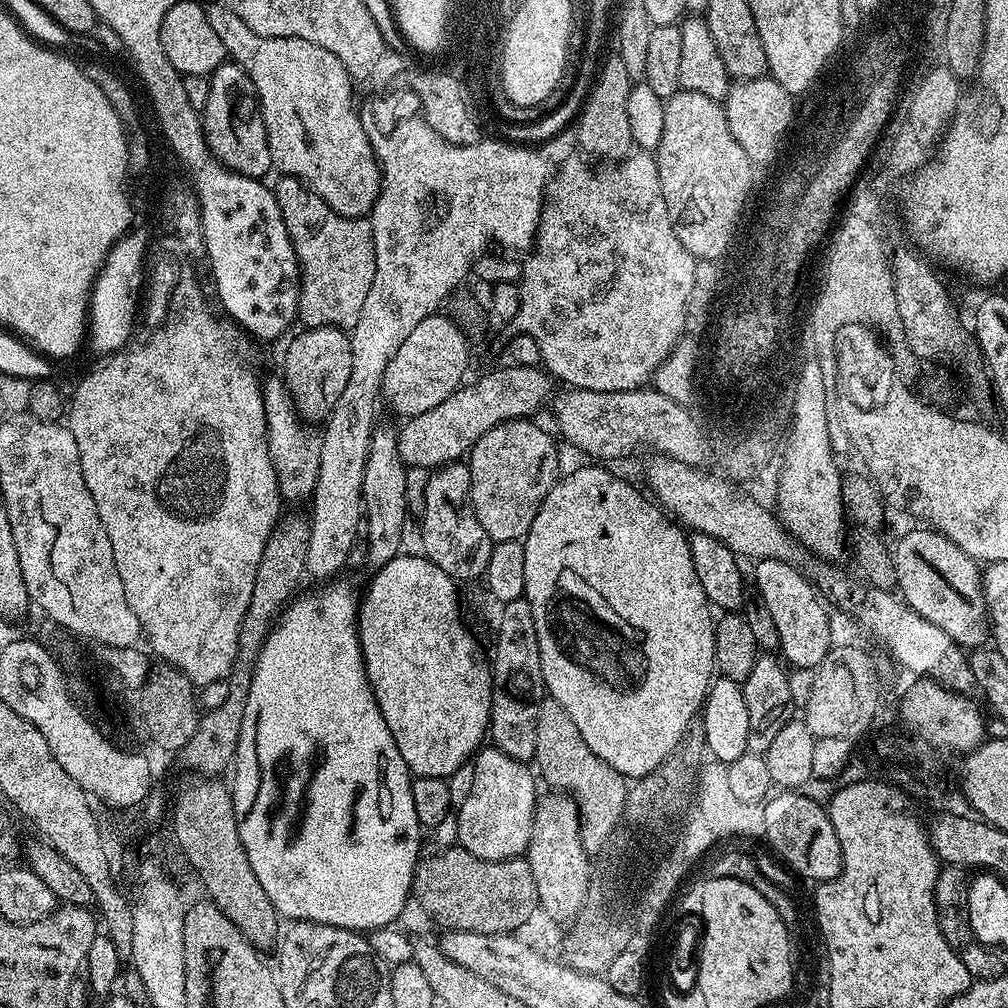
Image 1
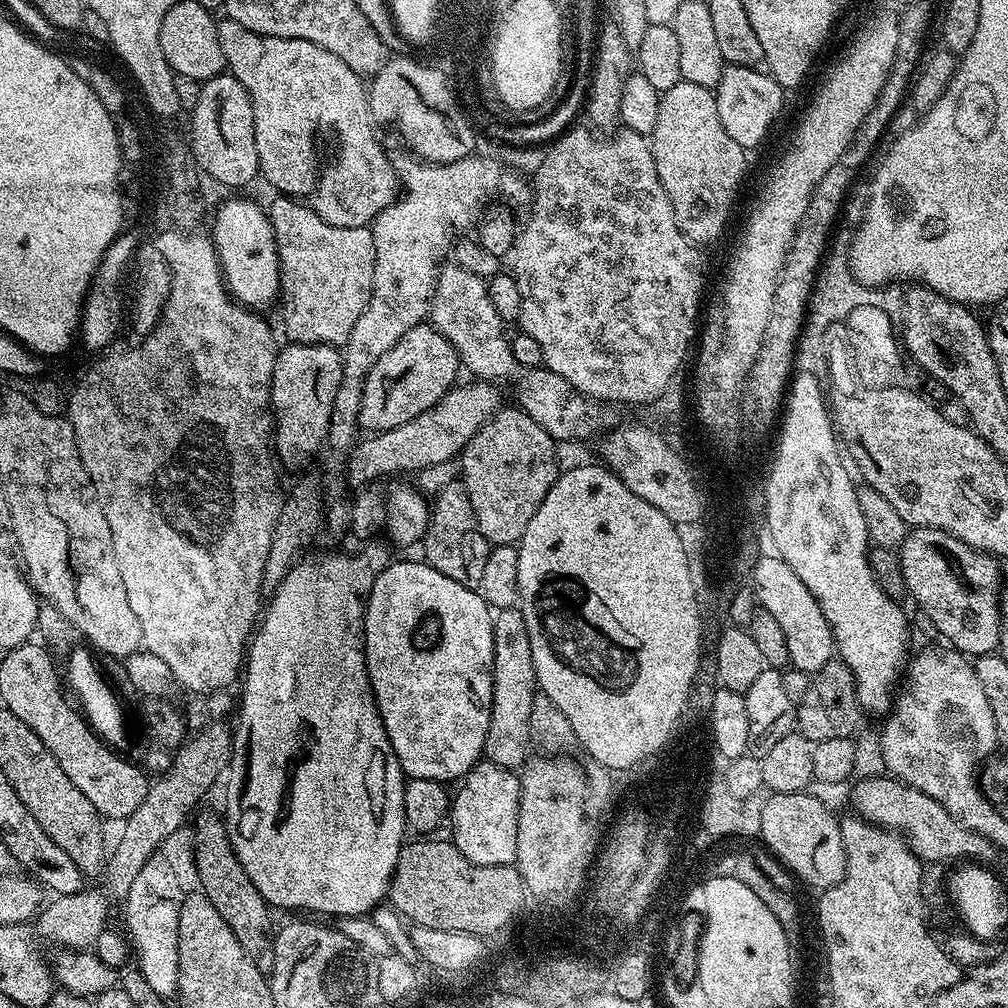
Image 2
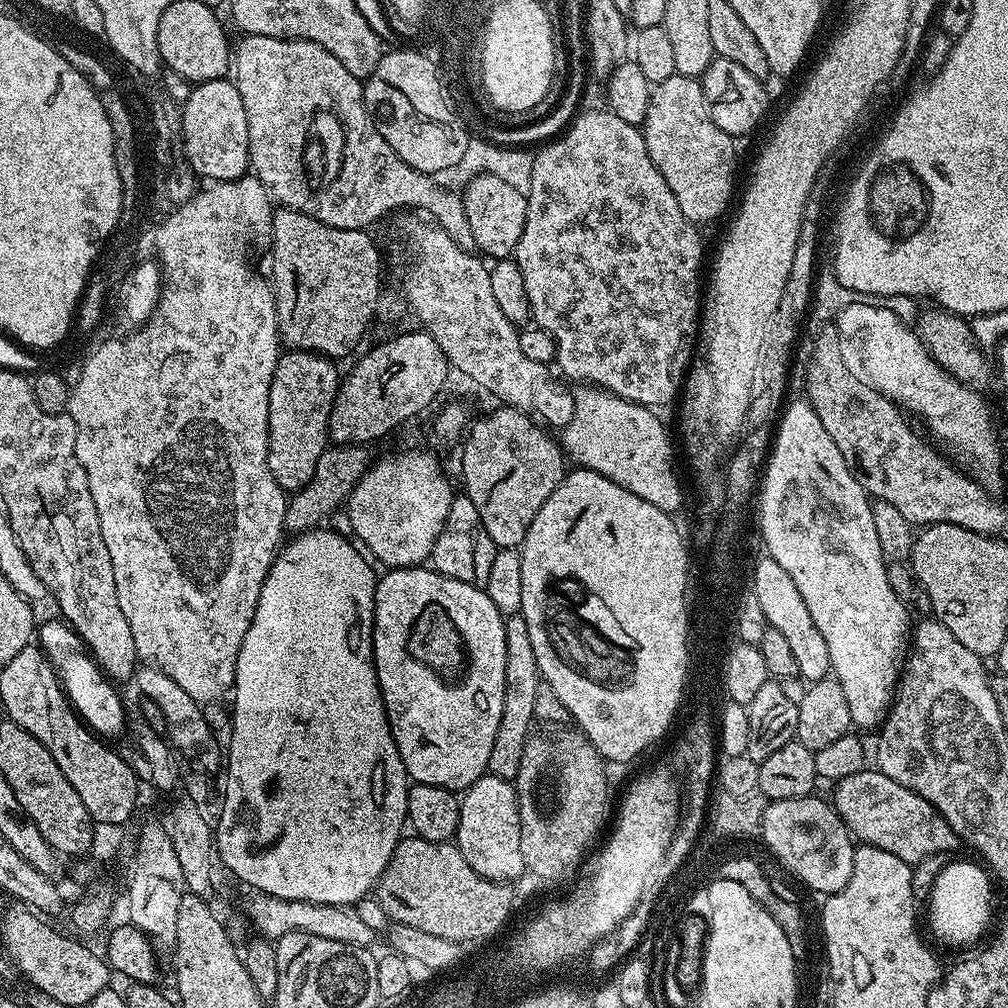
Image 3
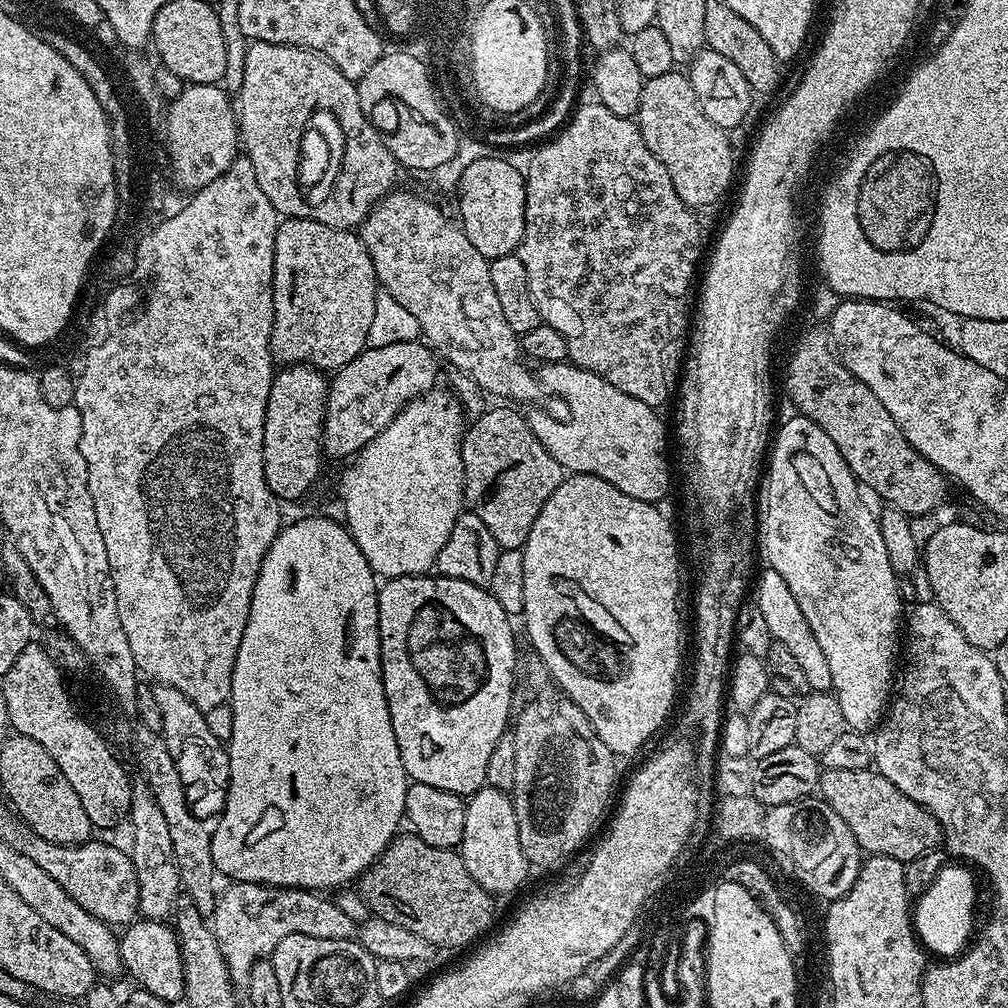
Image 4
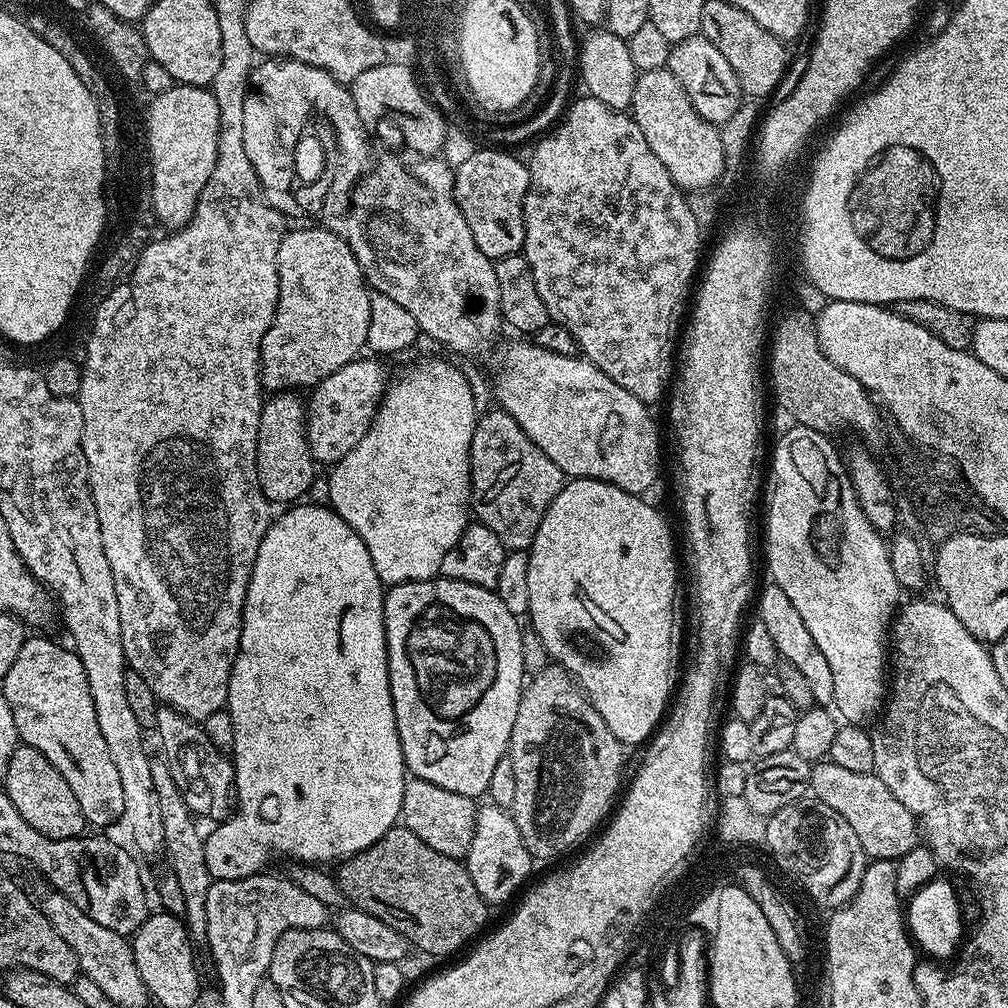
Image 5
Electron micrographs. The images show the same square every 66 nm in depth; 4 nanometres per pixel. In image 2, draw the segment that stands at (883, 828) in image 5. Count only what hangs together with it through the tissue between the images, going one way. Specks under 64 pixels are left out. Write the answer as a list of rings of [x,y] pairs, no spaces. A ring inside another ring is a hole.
[[[891,775],[868,776],[865,780],[857,779],[850,788],[850,804],[855,815],[869,820],[879,828],[887,828],[890,832],[898,832],[908,842],[908,849],[925,865],[951,865],[951,860],[958,862],[990,862],[998,855],[998,849],[992,841],[982,834],[962,826],[958,818],[954,818],[934,798],[922,794],[922,790],[914,790]]]

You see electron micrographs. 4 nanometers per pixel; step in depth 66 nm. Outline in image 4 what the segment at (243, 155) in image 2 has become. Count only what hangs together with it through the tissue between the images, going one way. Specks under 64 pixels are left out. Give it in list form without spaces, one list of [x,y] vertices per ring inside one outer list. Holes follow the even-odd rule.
[[[189,84],[170,101],[162,123],[166,126],[166,137],[171,139],[172,156],[176,172],[180,172],[183,184],[204,184],[204,180],[218,178],[236,160],[241,147],[238,112],[231,95],[220,84]]]

